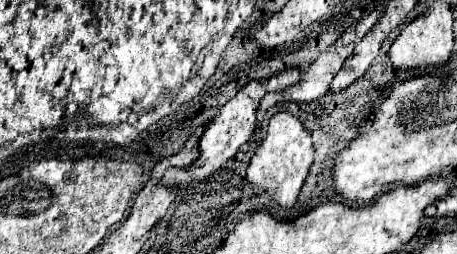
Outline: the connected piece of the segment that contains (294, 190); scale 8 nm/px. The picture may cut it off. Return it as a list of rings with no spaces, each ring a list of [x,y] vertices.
[[[277,112],[269,122],[267,136],[255,148],[255,154],[247,168],[247,178],[251,186],[265,190],[279,206],[293,208],[311,164],[313,164],[313,144],[301,120],[295,118],[291,112]]]

